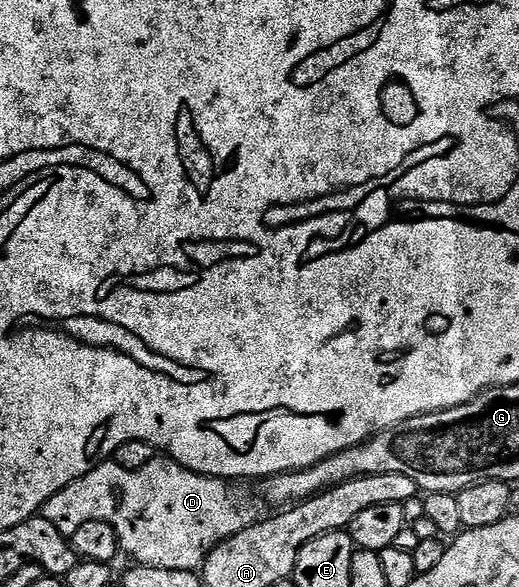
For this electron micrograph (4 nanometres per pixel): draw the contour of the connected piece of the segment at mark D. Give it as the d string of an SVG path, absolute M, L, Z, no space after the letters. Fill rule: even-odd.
M158 456L146 464L141 470L122 468L115 464L95 466L86 476L74 480L74 484L66 484L62 492L50 496L46 500L42 517L50 520L58 532L70 536L82 528L82 524L90 524L90 520L102 520L114 528L121 551L129 554L133 563L142 566L153 566L163 570L199 571L204 565L206 556L218 544L222 544L230 536L242 532L259 522L262 517L262 502L255 493L247 494L239 490L239 485L229 484L223 478L211 478L193 470L187 470L182 464L167 456Z

